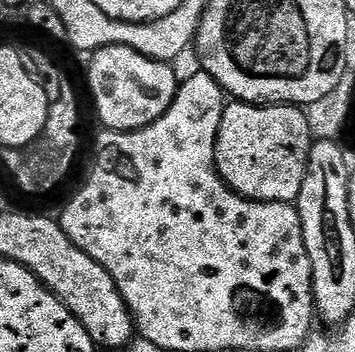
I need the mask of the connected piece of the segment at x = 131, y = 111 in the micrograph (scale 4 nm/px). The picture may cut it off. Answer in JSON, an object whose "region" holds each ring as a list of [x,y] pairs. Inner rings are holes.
{"region":[[[106,46],[91,53],[88,64],[88,88],[96,103],[96,112],[105,129],[133,132],[154,123],[176,97],[178,79],[171,63],[155,60],[130,46]]]}

